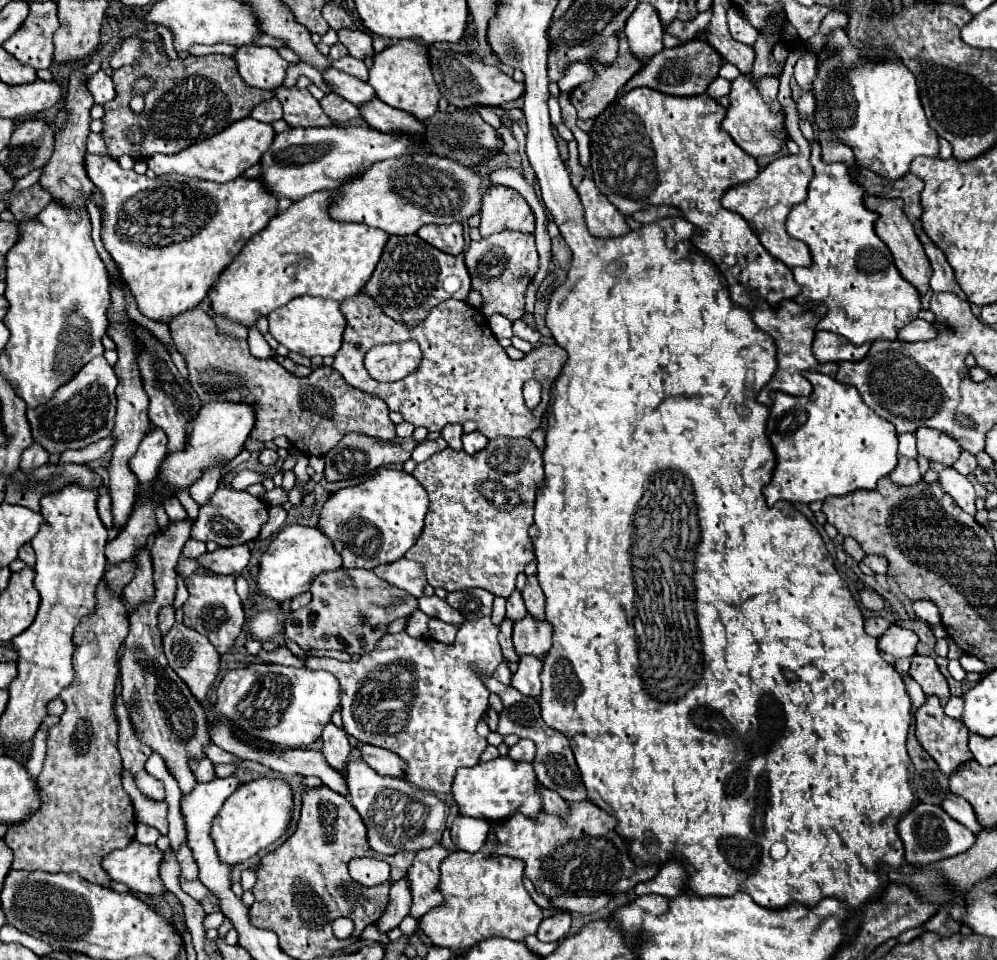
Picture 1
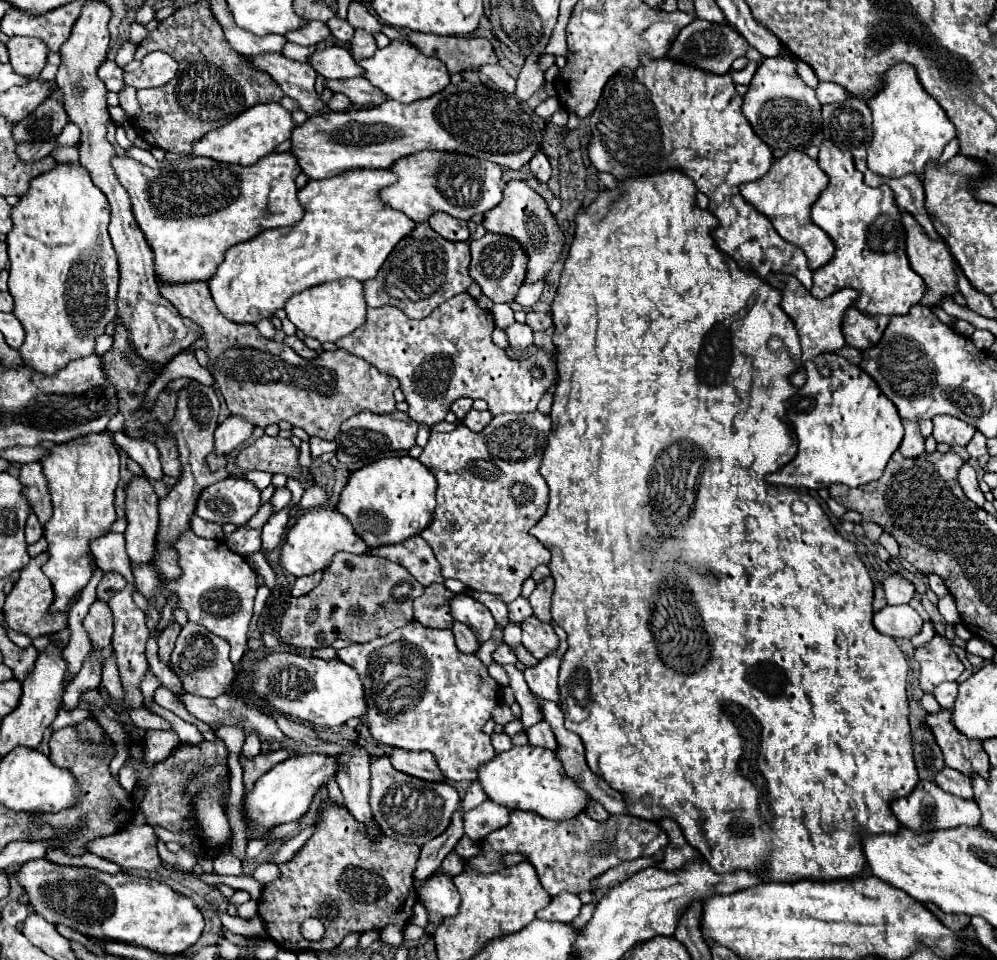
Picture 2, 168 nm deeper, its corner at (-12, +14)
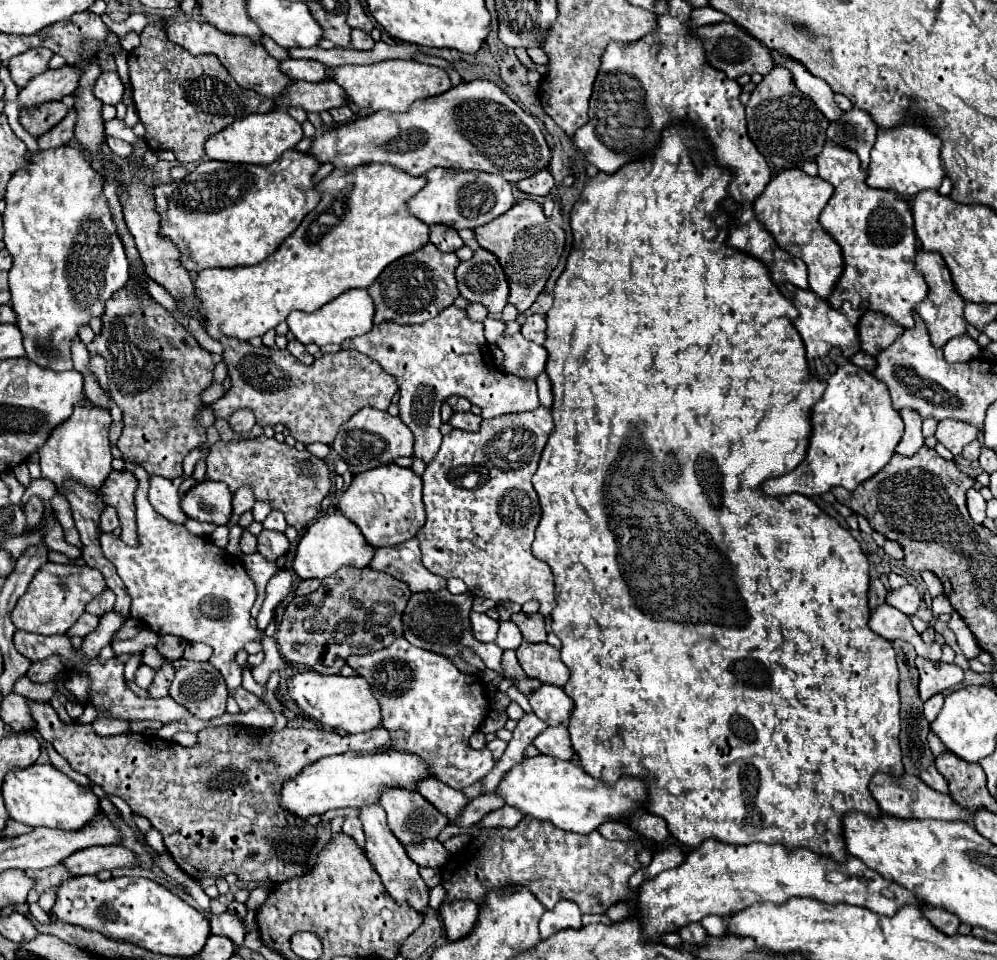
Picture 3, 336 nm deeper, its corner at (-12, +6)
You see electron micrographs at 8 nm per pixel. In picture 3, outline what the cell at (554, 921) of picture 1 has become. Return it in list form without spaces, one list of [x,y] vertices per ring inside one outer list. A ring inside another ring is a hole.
[[[559,900],[553,910],[547,910],[539,922],[541,938],[551,936],[551,932],[563,928],[581,928],[581,912],[579,906],[571,900]]]

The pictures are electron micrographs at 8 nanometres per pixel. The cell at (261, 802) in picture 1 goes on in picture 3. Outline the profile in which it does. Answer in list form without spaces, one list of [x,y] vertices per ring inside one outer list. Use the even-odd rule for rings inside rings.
[[[381,750],[381,752],[345,752],[321,758],[305,766],[293,780],[285,780],[279,794],[279,806],[299,818],[313,814],[325,814],[327,810],[363,806],[369,802],[379,802],[379,788],[383,786],[403,786],[415,788],[415,782],[429,776],[423,760],[411,754]]]

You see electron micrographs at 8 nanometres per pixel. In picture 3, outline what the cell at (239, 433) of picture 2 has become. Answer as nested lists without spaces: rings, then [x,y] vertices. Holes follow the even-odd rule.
[[[239,410],[239,412],[233,412],[231,418],[229,418],[229,426],[233,432],[237,434],[247,434],[253,426],[255,426],[255,416],[251,410]]]

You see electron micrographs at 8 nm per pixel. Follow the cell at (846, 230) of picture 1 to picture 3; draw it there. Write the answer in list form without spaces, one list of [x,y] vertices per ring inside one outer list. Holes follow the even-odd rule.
[[[827,142],[815,162],[819,166],[819,176],[835,188],[819,222],[821,228],[837,240],[845,260],[843,274],[833,288],[835,292],[823,298],[823,302],[829,302],[831,308],[839,308],[841,302],[849,300],[859,308],[861,302],[867,300],[869,310],[881,312],[903,328],[911,328],[915,324],[911,312],[927,296],[927,284],[921,274],[915,272],[917,238],[909,204],[897,200],[889,190],[869,188],[855,152]]]

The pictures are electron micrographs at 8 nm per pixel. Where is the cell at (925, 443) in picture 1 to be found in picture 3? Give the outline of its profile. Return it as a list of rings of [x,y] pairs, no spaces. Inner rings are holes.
[[[943,420],[937,426],[935,438],[957,456],[969,442],[977,438],[977,428],[965,422],[957,422],[957,420]]]

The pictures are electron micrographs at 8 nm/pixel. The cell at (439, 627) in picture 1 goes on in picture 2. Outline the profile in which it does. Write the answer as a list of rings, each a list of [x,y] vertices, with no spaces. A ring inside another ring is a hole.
[[[461,622],[453,624],[453,634],[455,634],[455,644],[459,648],[459,652],[465,654],[475,654],[479,648],[479,640],[475,640],[475,634]]]

